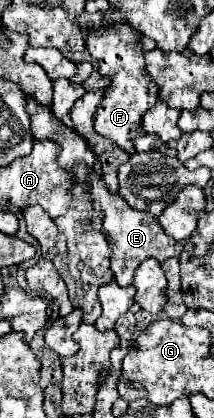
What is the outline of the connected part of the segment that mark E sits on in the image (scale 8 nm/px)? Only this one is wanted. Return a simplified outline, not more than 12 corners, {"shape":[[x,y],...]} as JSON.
{"shape":[[97,172],[93,206],[111,238],[115,282],[129,286],[147,258],[175,256],[175,240],[147,212],[111,194]]}

